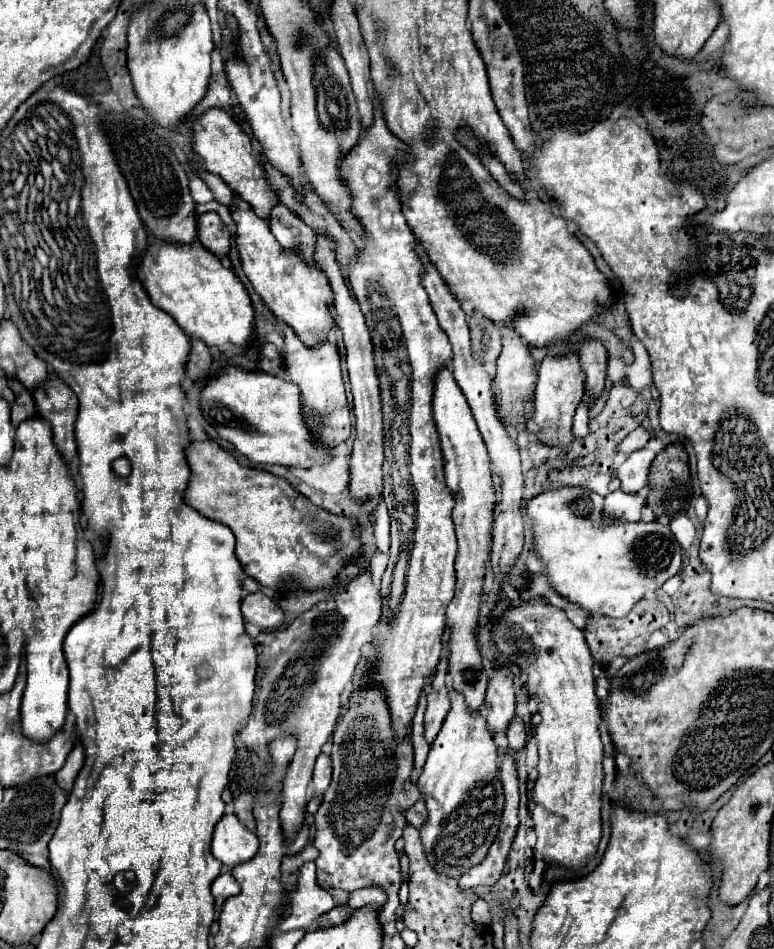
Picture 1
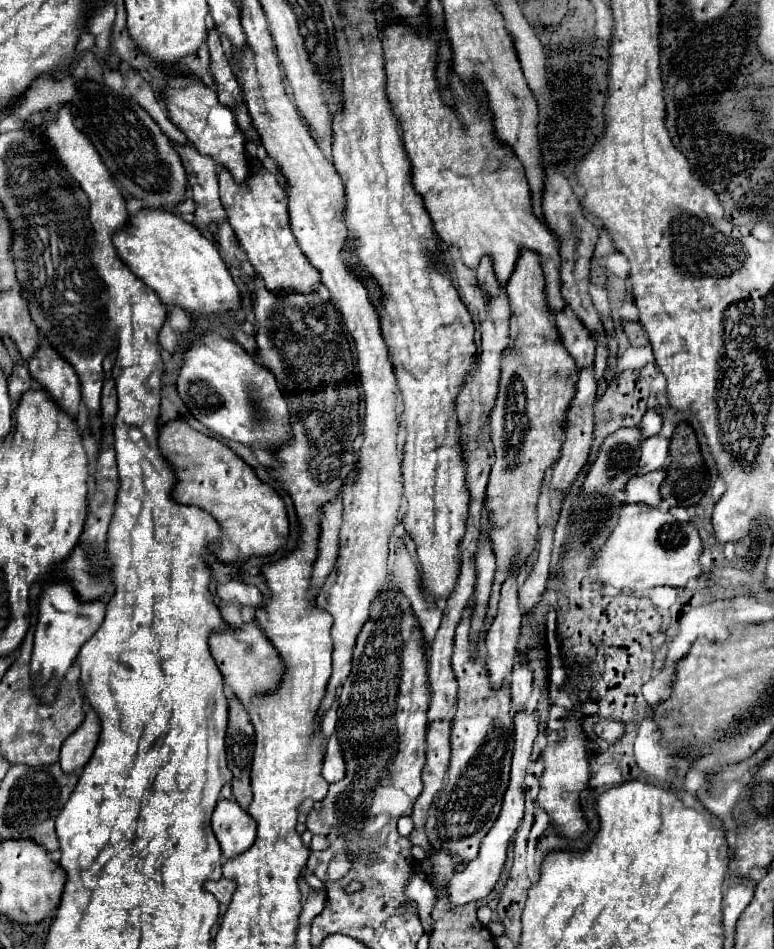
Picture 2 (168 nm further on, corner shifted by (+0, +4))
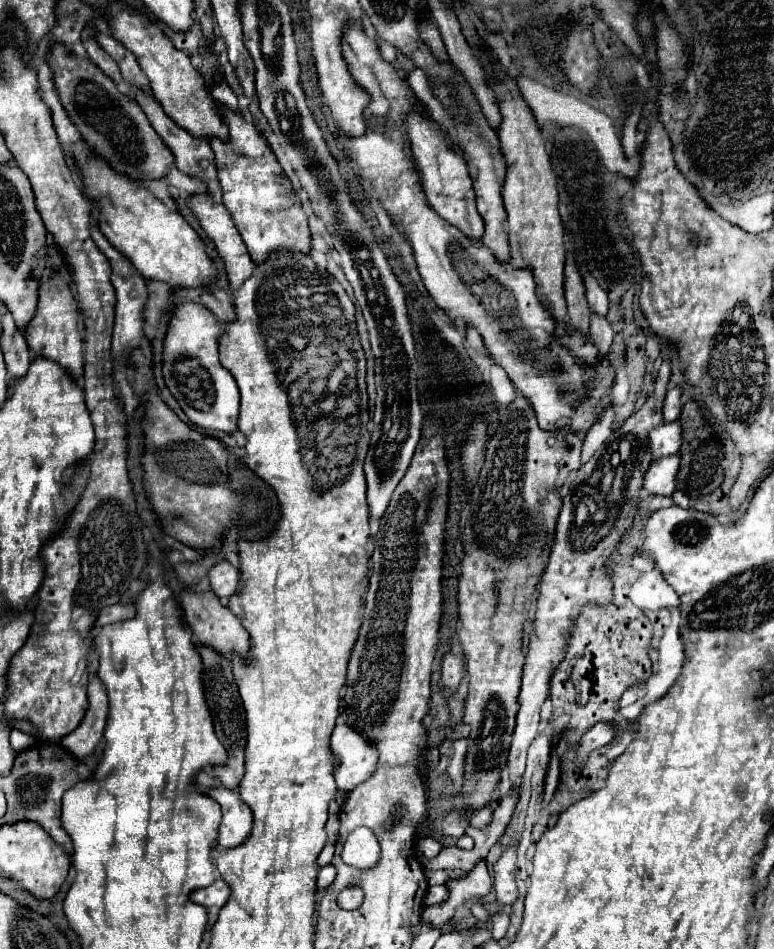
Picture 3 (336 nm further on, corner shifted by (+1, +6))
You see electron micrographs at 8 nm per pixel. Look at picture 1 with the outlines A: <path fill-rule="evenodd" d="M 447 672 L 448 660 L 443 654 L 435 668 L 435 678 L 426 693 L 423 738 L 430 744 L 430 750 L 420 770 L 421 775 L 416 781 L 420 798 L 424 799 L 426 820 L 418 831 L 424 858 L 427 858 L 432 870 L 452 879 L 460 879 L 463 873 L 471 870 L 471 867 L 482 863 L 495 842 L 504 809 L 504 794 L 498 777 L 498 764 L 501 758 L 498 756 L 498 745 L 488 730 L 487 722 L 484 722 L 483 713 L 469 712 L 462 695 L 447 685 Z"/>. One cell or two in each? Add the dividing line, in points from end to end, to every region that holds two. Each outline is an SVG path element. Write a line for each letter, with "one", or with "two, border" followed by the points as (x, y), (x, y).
A: two, border (449, 687), (447, 689), (449, 707), (438, 733), (430, 744)

